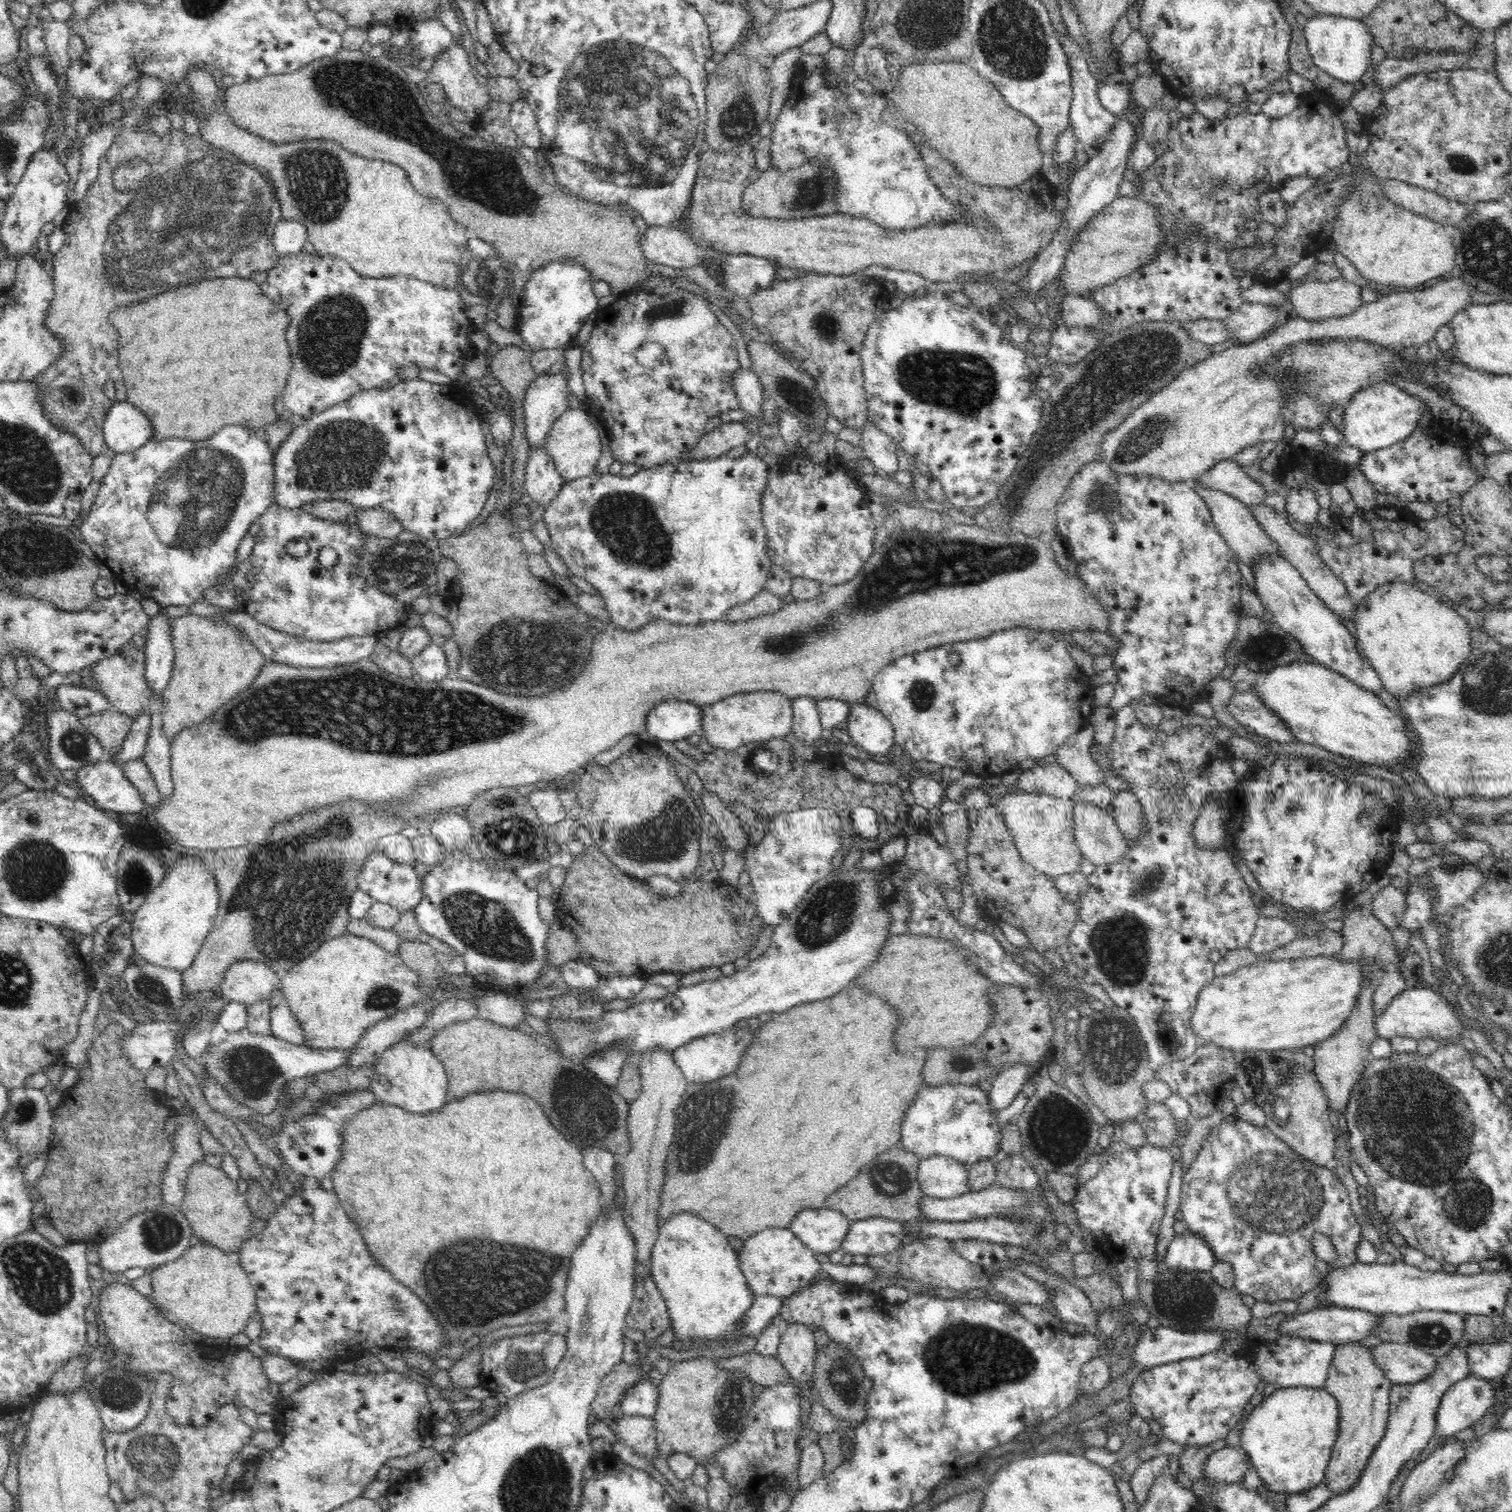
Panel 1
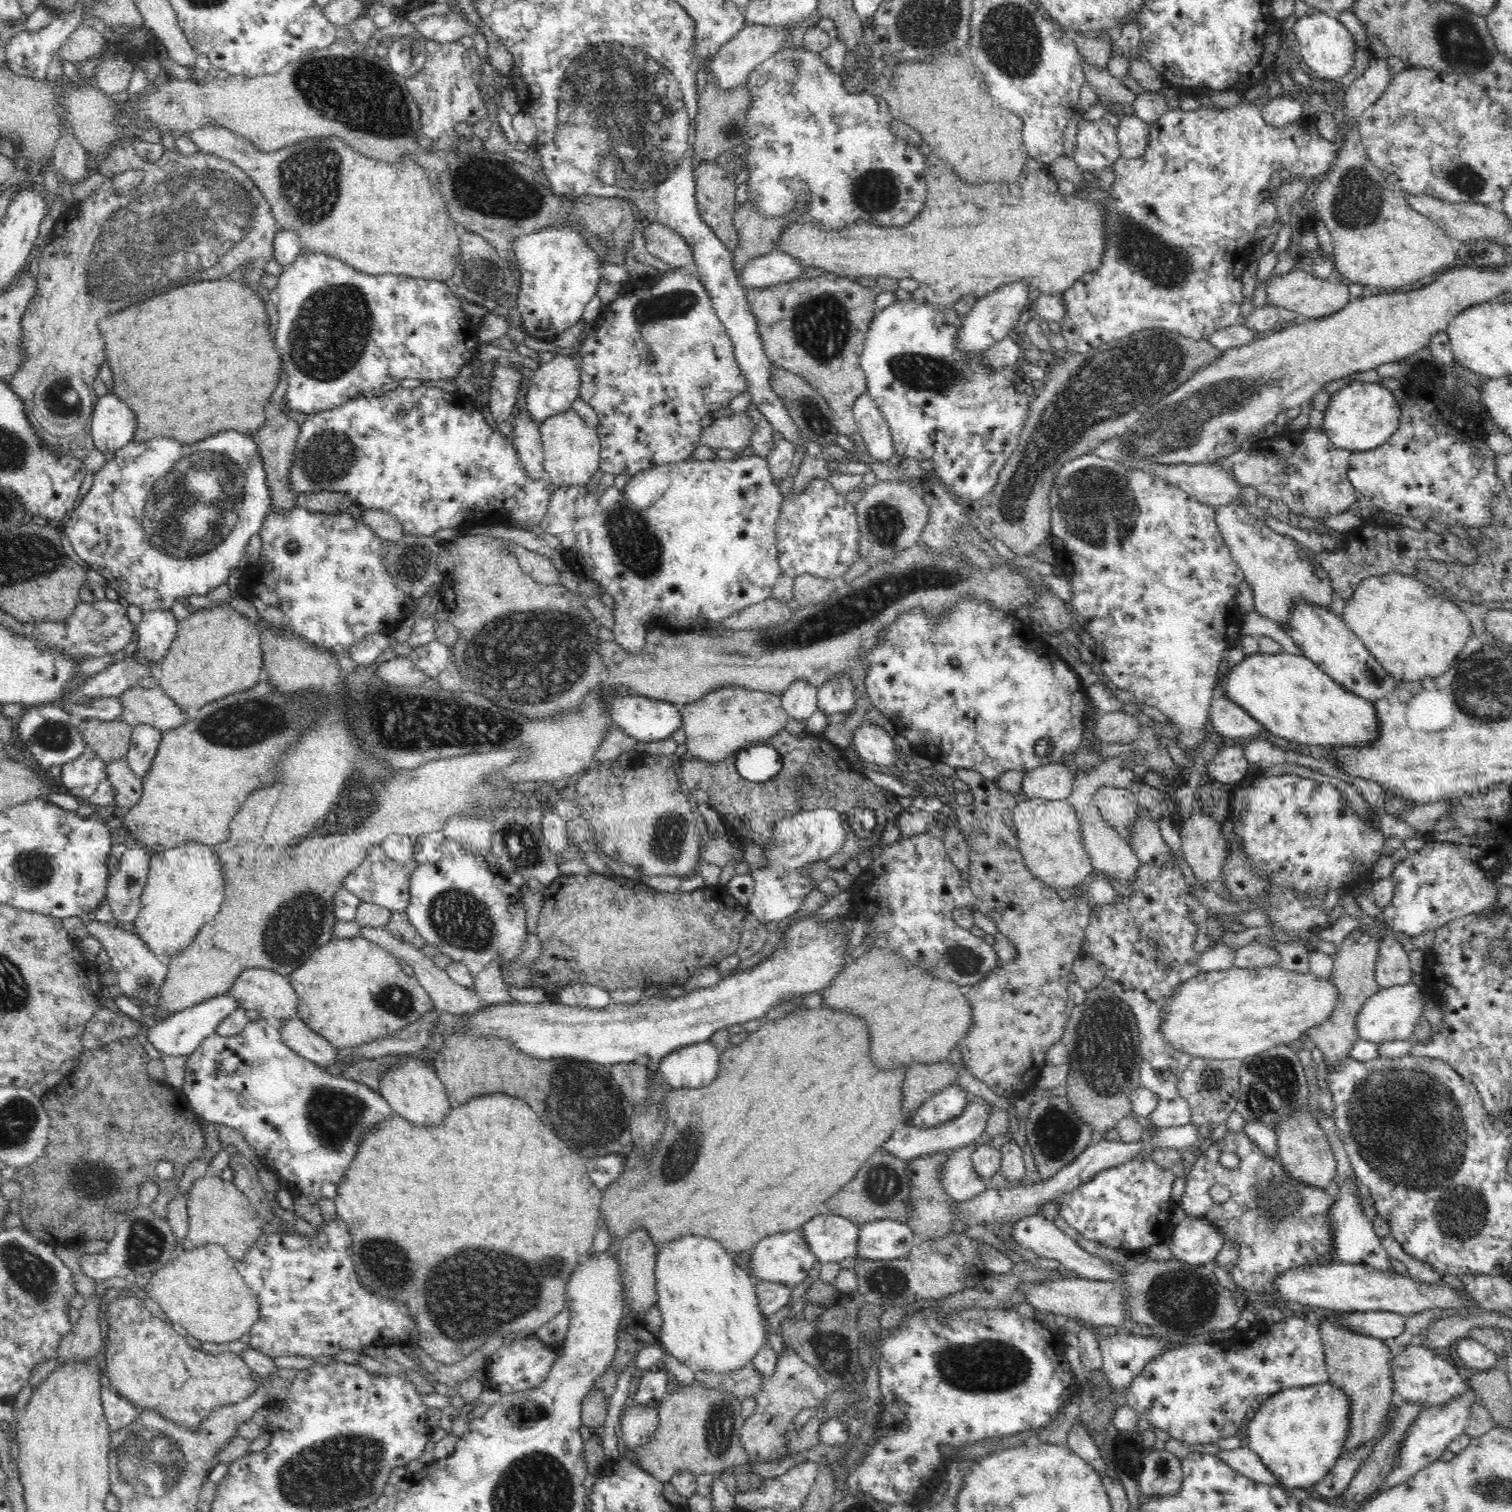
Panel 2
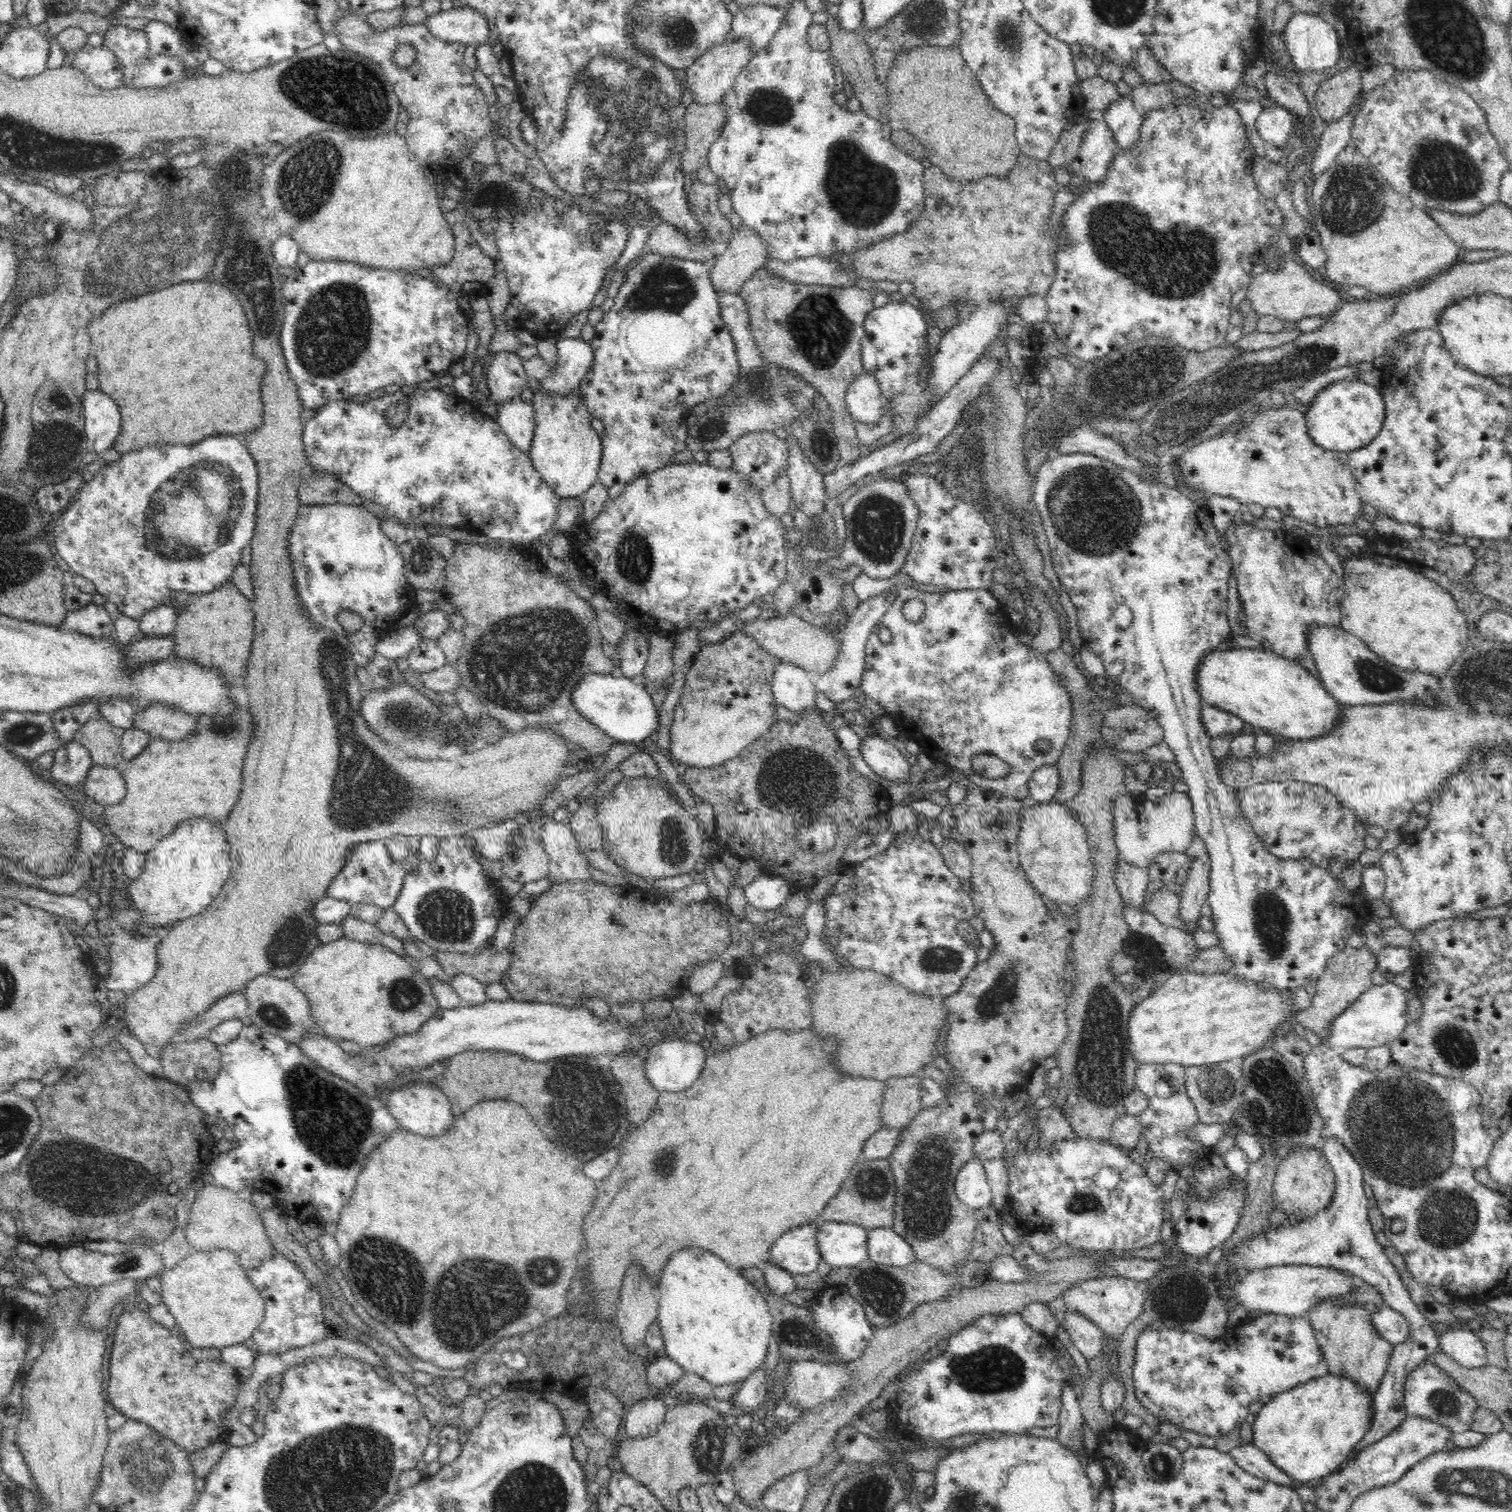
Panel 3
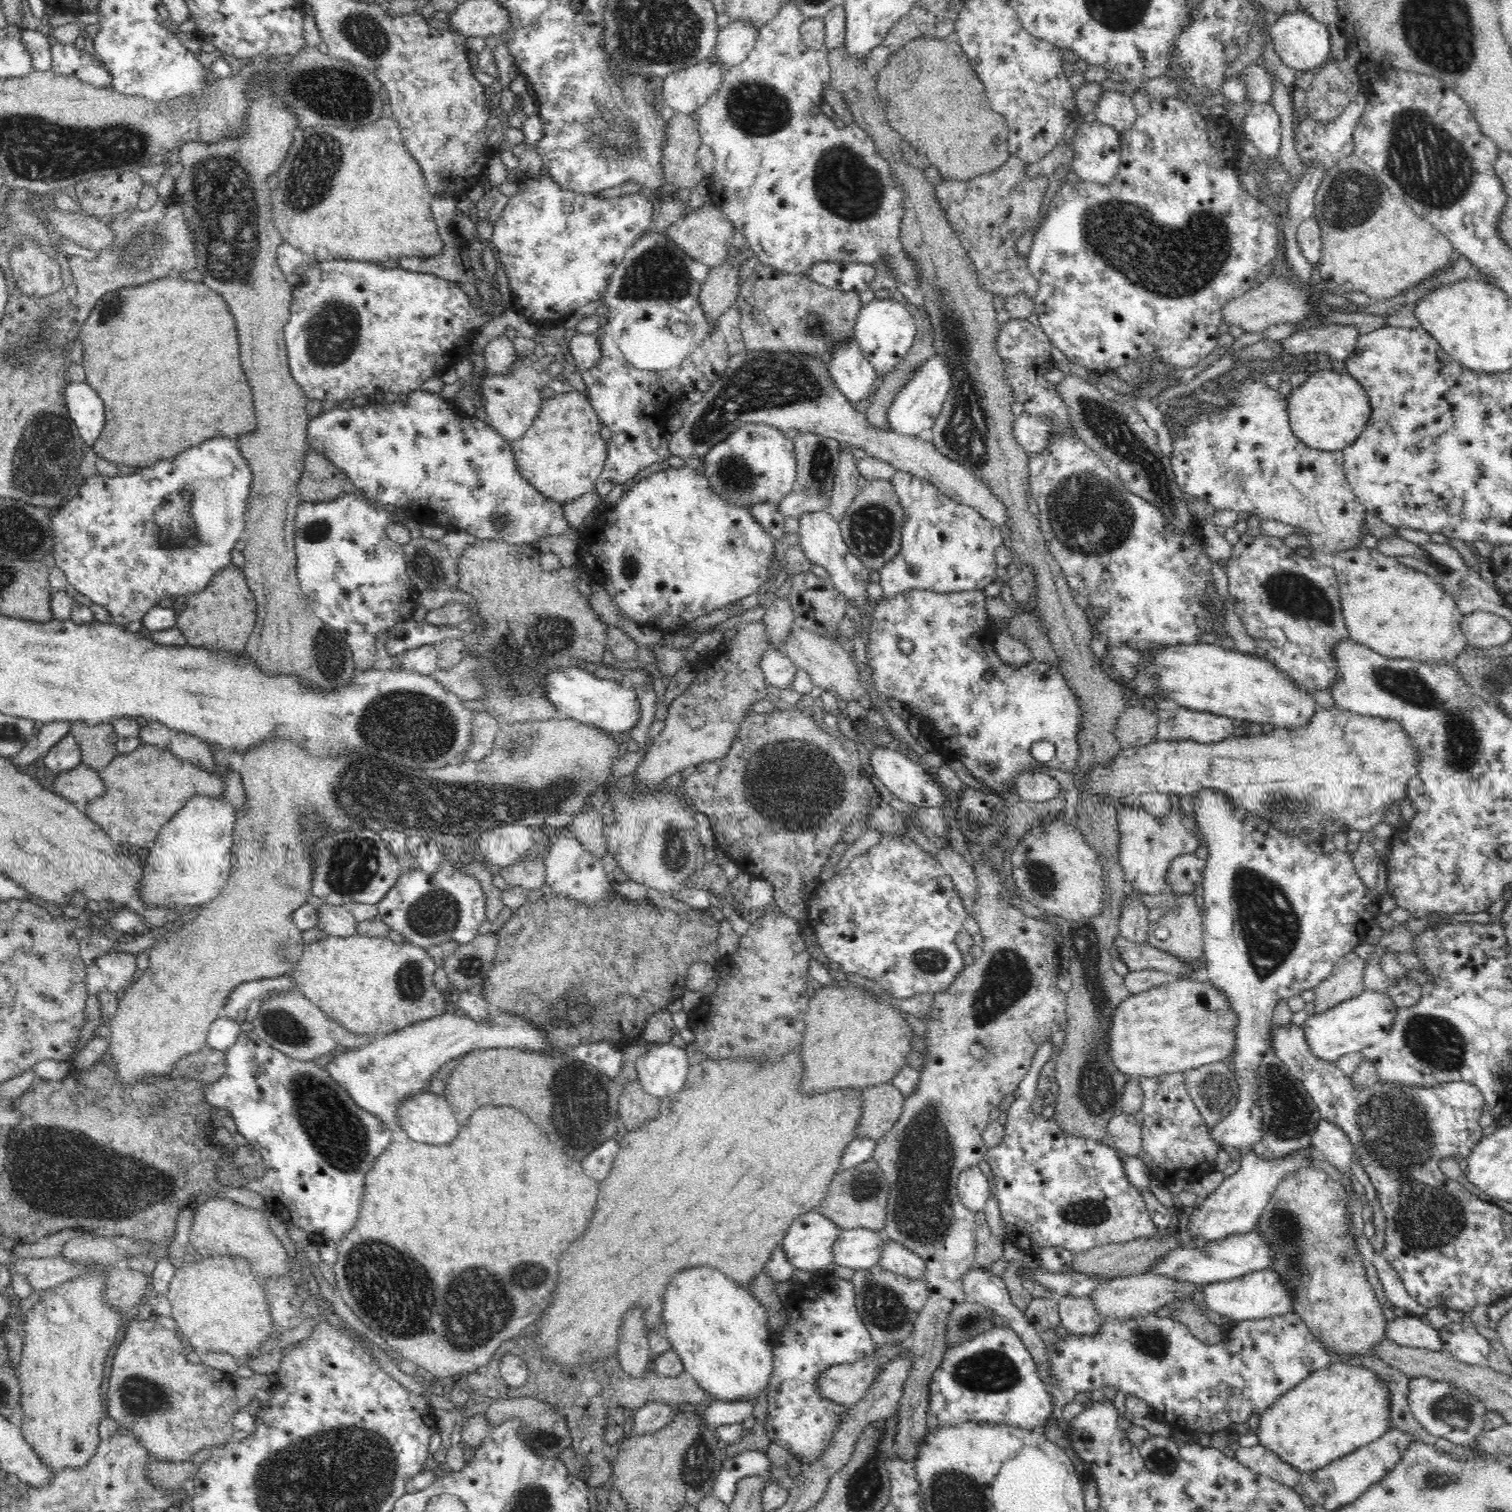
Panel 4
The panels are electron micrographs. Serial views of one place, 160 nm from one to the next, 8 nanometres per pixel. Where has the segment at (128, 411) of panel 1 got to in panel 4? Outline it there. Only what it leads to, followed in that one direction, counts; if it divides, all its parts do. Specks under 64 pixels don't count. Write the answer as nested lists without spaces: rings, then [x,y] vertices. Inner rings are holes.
[[[70,381],[63,390],[63,403],[86,448],[94,446],[104,424],[104,408],[100,396],[86,382]]]

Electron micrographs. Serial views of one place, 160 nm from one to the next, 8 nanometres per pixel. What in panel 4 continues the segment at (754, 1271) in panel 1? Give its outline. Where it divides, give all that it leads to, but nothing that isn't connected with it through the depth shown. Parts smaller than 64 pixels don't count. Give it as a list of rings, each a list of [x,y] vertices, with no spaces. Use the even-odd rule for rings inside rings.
[[[812,1209],[794,1219],[783,1238],[782,1247],[794,1269],[815,1274],[834,1264],[834,1242],[838,1240],[840,1232],[841,1228],[837,1224],[818,1213],[816,1209]]]

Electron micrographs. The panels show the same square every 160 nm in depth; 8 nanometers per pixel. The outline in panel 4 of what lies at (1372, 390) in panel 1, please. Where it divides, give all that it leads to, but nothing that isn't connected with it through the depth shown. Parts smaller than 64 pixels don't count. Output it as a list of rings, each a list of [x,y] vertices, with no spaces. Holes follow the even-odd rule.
[[[1316,368],[1287,396],[1287,411],[1293,433],[1306,447],[1335,452],[1356,442],[1369,419],[1371,404],[1366,389],[1353,376]]]

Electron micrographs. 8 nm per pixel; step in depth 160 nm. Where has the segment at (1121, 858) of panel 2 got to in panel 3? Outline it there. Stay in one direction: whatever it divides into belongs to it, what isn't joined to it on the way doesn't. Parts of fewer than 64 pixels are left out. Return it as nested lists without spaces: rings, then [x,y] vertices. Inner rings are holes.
[[[1118,858],[1114,880],[1124,904],[1134,910],[1144,910],[1140,906],[1145,904],[1144,898],[1149,886],[1148,869],[1128,864],[1125,860]]]

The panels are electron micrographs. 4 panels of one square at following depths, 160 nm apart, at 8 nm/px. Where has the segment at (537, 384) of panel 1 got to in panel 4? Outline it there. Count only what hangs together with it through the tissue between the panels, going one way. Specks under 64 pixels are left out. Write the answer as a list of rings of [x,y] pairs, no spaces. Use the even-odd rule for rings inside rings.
[[[571,333],[567,339],[565,352],[580,372],[598,366],[602,358],[598,334]]]

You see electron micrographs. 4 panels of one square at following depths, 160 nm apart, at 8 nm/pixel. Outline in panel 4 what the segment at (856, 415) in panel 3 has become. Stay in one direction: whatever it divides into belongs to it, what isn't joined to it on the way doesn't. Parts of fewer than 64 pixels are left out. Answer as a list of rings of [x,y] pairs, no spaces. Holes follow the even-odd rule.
[[[855,337],[838,343],[831,350],[829,373],[850,402],[860,402],[872,394],[876,369],[860,350]]]

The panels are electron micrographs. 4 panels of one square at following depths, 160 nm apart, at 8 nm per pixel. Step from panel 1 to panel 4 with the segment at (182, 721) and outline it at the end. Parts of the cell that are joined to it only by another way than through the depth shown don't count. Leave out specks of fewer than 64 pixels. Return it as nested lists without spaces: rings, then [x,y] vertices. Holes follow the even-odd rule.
[[[230,561],[200,592],[188,596],[186,609],[177,615],[176,626],[192,646],[214,650],[244,652],[257,620],[257,604],[245,574]]]

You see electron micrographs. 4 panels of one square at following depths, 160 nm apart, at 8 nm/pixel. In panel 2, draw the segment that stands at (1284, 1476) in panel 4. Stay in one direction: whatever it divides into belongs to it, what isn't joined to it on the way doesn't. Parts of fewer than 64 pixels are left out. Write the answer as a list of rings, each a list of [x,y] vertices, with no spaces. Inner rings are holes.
[[[1248,1446],[1229,1450],[1222,1449],[1217,1455],[1222,1459],[1222,1462],[1230,1465],[1230,1468],[1242,1474],[1242,1476],[1259,1483],[1269,1485],[1277,1483],[1274,1473],[1264,1465],[1260,1456]]]

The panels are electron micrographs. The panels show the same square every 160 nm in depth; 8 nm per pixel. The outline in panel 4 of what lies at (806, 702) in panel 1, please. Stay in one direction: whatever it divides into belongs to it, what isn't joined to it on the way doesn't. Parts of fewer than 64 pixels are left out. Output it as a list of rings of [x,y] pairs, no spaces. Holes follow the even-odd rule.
[[[776,648],[766,649],[758,662],[767,684],[779,689],[791,689],[792,682],[799,669],[794,662]]]

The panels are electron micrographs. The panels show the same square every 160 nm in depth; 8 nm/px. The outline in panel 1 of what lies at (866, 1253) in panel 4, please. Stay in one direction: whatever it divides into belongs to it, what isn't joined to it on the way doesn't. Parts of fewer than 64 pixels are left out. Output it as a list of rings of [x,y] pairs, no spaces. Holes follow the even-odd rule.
[[[822,1207],[798,1212],[788,1228],[815,1255],[828,1255],[842,1248],[850,1224],[849,1219],[840,1211]]]

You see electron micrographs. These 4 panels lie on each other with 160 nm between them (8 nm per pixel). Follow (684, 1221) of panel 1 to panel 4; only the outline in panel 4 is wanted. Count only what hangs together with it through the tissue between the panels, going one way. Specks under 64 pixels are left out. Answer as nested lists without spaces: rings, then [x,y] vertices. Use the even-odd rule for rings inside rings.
[[[690,1268],[674,1276],[662,1306],[662,1329],[671,1348],[680,1355],[684,1370],[714,1401],[736,1403],[737,1400],[755,1399],[768,1386],[774,1364],[774,1341],[767,1327],[766,1307],[749,1289],[738,1286],[724,1273],[714,1268]]]

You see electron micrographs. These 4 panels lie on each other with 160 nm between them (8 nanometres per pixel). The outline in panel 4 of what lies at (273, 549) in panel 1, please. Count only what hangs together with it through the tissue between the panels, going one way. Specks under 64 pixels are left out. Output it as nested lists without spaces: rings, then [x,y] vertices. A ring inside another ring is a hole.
[[[349,489],[331,501],[300,501],[294,521],[299,586],[314,614],[340,632],[348,643],[354,665],[359,670],[374,667],[378,636],[409,619],[419,606],[419,590],[407,574],[403,545],[387,535],[389,515],[390,509],[380,507]]]

